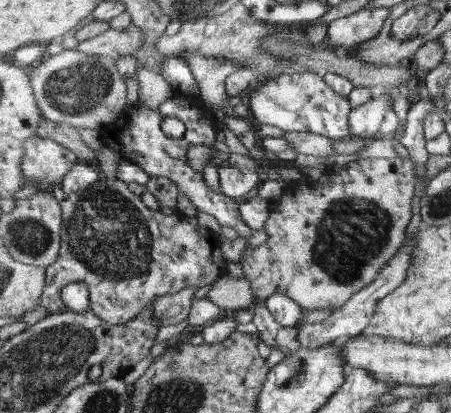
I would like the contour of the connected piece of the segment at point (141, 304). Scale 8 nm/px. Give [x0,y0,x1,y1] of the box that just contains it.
[42,178,227,328]

